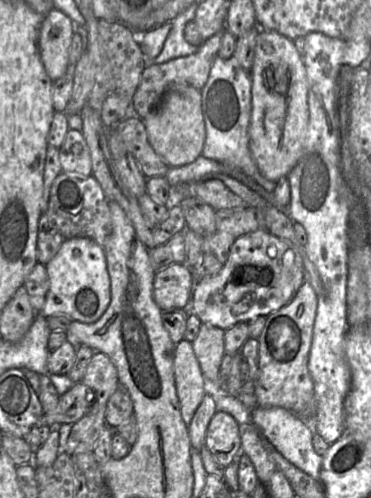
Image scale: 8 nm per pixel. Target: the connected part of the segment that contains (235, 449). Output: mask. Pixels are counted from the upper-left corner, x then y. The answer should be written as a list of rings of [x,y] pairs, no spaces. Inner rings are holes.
[[[222,411],[216,412],[209,423],[205,446],[224,468],[239,459],[242,430],[233,416]]]

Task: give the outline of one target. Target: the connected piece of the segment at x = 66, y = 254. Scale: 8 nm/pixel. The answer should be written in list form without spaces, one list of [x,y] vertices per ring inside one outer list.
[[[86,237],[64,239],[58,252],[45,265],[49,289],[45,303],[37,314],[47,319],[51,316],[67,316],[82,323],[96,322],[111,301],[110,277],[104,248]]]

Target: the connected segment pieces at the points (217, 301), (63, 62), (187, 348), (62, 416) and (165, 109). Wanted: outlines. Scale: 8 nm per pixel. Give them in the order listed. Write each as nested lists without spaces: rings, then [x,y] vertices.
[[[257,230],[235,240],[223,268],[214,276],[196,280],[193,290],[193,313],[202,323],[227,330],[237,323],[277,312],[287,305],[304,283],[303,258],[299,249],[294,249],[268,230]]]
[[[52,9],[43,20],[38,46],[47,74],[55,82],[67,73],[74,23],[58,9]]]
[[[186,339],[176,345],[173,369],[181,416],[185,424],[189,426],[209,390],[208,381],[202,374],[192,343]]]
[[[82,382],[75,383],[68,392],[60,396],[54,409],[44,412],[43,423],[51,427],[75,424],[90,412],[96,402],[93,401],[93,392]]]
[[[188,84],[173,86],[164,95],[159,106],[142,121],[146,127],[151,146],[170,168],[188,165],[202,155],[206,140],[206,126],[202,109],[202,90]]]

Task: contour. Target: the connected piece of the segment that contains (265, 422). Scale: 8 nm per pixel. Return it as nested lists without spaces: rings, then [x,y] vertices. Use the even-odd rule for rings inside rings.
[[[257,406],[251,411],[251,423],[286,460],[315,480],[319,480],[323,457],[318,455],[313,448],[312,437],[314,430],[311,425],[308,425],[296,414],[284,408],[263,408],[261,406]]]

